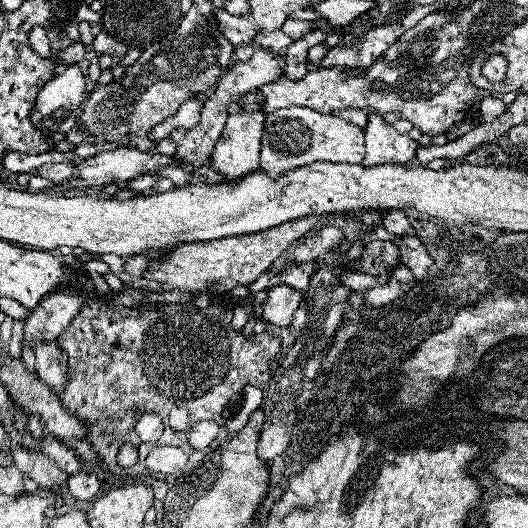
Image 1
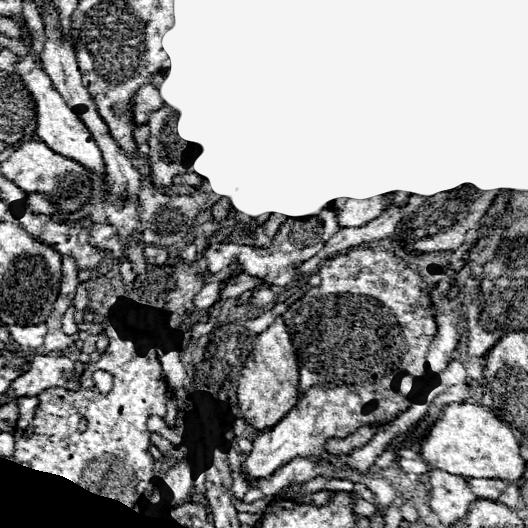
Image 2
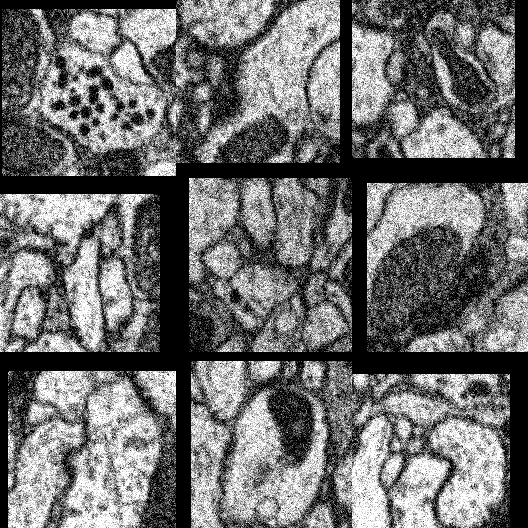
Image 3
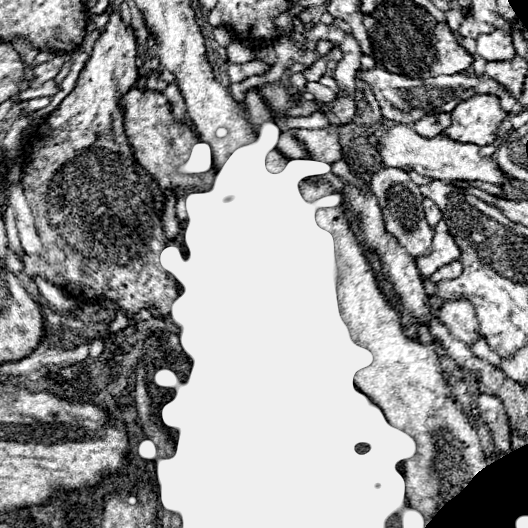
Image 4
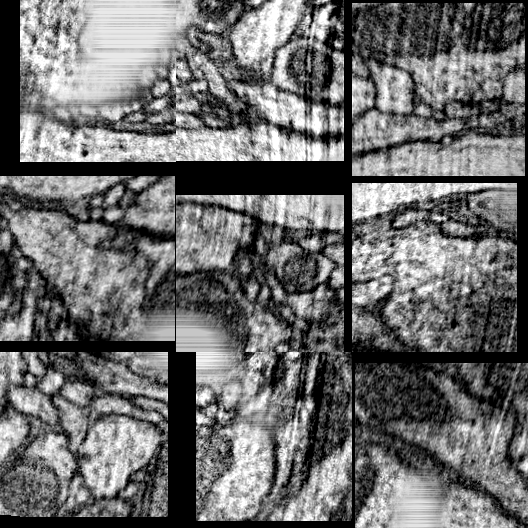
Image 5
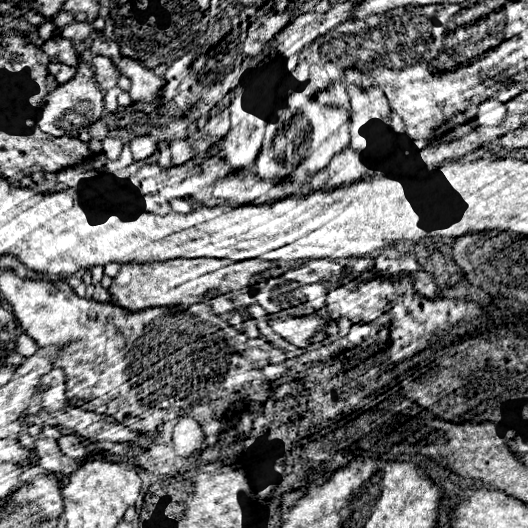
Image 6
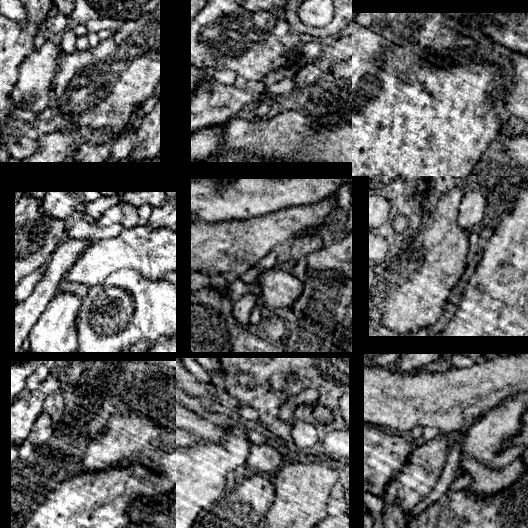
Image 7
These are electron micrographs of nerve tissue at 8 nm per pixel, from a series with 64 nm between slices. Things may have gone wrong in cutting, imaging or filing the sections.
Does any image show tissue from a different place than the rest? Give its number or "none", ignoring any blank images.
3

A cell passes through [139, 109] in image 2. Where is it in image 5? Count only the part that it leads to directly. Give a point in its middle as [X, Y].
[395, 88]

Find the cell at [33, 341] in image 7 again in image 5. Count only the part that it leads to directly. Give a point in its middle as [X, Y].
[260, 32]

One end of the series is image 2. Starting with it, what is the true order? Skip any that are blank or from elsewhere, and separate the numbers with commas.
2, 4, 5, 6, 1, 7

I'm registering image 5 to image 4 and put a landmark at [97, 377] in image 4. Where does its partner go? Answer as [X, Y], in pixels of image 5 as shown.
[328, 422]

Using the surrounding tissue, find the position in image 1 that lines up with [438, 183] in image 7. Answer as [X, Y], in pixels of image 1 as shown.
[249, 397]

